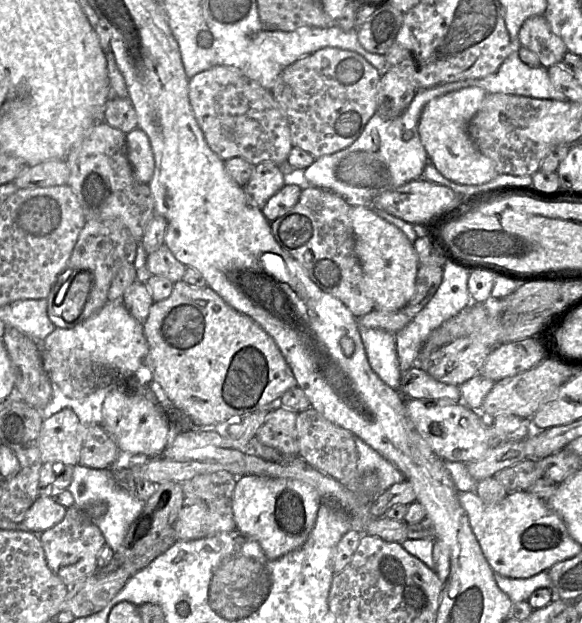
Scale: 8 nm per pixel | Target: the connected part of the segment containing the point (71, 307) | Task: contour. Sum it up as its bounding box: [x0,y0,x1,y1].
[60,271,93,323]

